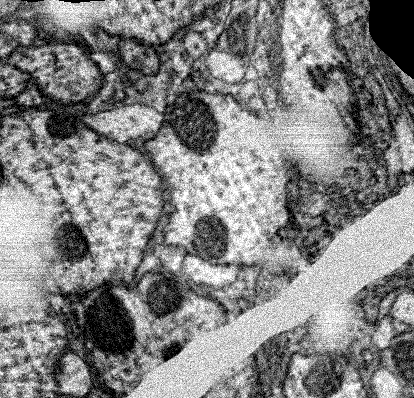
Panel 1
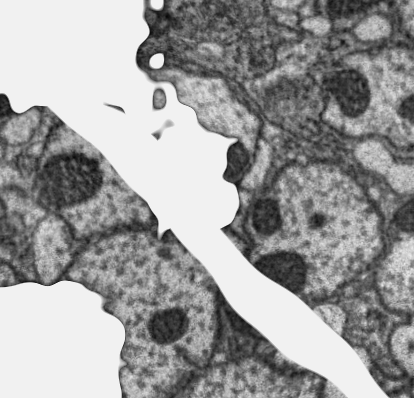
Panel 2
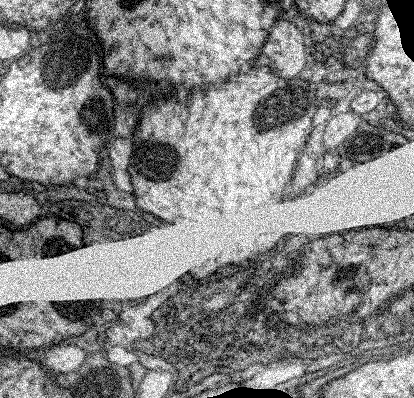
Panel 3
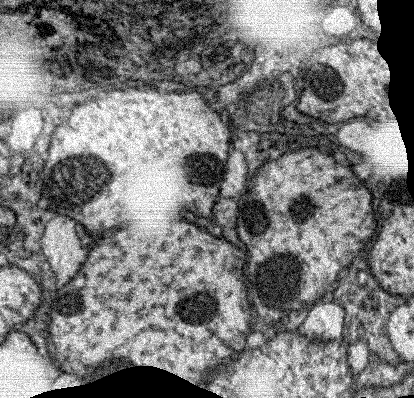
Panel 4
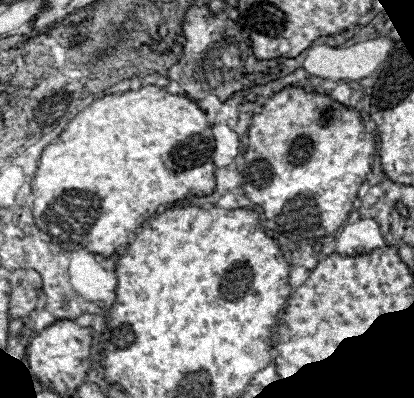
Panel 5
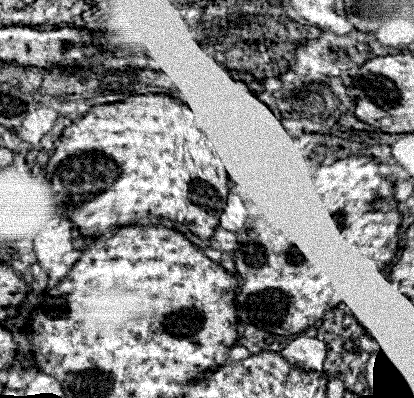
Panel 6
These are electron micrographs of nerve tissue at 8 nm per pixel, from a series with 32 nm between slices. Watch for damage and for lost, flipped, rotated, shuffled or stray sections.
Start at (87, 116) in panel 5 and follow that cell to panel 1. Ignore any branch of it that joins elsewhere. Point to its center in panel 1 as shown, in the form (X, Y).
(224, 176)

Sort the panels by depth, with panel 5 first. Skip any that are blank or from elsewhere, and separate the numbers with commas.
5, 6, 4, 1, 2, 3

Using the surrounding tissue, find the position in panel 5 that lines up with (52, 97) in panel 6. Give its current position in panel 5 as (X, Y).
(7, 158)

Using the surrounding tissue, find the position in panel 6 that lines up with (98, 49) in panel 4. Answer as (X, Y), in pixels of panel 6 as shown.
(121, 61)

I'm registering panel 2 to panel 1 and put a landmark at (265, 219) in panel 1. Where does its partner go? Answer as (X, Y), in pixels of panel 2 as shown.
(217, 98)

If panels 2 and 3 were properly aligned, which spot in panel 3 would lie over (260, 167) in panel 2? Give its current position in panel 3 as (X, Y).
(120, 165)

